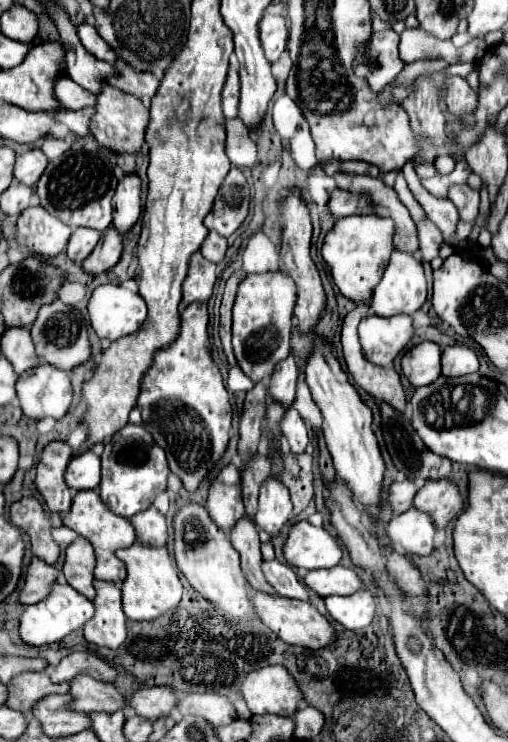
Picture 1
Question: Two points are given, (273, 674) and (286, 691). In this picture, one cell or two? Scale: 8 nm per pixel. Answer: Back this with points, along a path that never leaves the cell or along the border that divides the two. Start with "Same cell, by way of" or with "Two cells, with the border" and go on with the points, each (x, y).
Same cell, by way of (283, 682)

